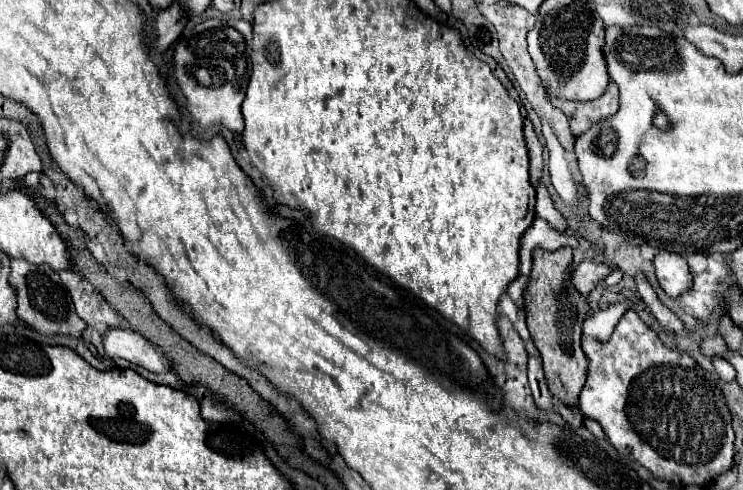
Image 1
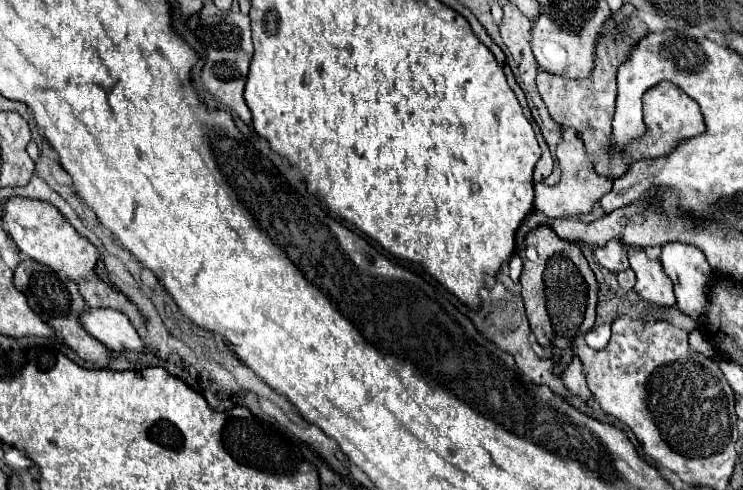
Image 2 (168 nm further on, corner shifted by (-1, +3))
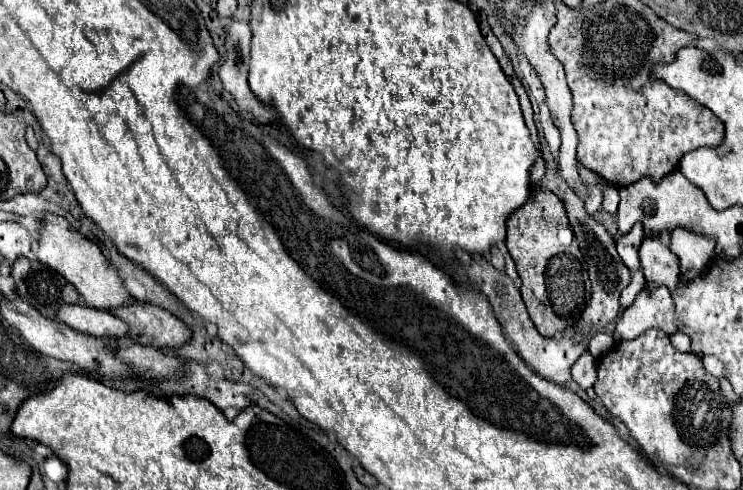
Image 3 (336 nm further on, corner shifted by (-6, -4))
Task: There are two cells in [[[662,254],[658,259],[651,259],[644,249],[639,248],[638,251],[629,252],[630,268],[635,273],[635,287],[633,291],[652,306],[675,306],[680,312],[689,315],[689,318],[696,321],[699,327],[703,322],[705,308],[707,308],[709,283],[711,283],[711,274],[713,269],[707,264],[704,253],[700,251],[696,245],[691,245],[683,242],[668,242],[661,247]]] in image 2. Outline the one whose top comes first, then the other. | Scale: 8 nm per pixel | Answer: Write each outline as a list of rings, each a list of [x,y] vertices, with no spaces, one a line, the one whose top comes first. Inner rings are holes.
[[[668,242],[661,247],[660,264],[663,265],[664,272],[672,281],[673,290],[676,296],[676,308],[680,312],[689,315],[689,318],[696,321],[699,327],[703,322],[705,308],[707,308],[709,283],[713,269],[707,264],[704,253],[696,245],[683,242]]]
[[[644,249],[629,252],[630,268],[635,273],[633,291],[652,306],[676,306],[673,284],[660,260],[651,259]]]

